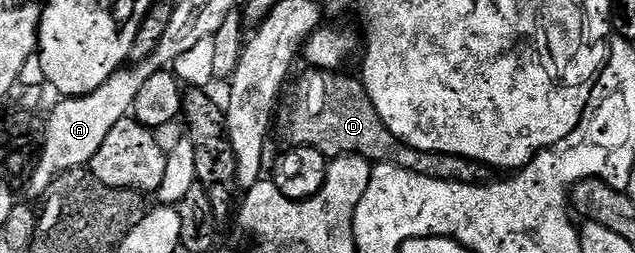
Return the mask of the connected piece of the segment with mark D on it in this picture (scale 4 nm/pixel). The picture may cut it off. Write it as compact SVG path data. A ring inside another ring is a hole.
M307 69L307 72L299 79L295 87L295 104L291 107L291 124L287 131L291 134L290 142L300 147L312 147L321 154L326 155L328 160L339 159L342 155L360 155L365 157L371 164L392 163L406 171L417 173L421 177L433 177L437 181L453 181L454 183L485 183L492 178L492 168L484 163L478 163L472 159L466 159L460 155L449 153L437 153L436 151L418 151L403 143L381 121L377 109L373 109L373 101L369 101L369 93L363 88L362 78L351 75L342 75L342 70L318 70Z

